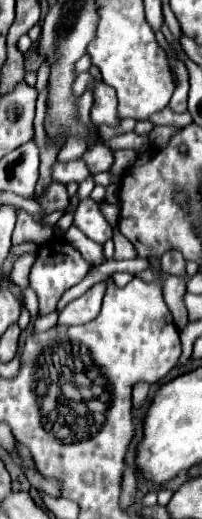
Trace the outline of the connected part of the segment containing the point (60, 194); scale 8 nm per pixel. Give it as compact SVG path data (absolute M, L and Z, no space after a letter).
M52 182L50 188L46 190L46 194L42 196L40 204L46 210L46 214L52 214L54 210L68 208L68 192L66 192L66 186L60 184L60 182Z

